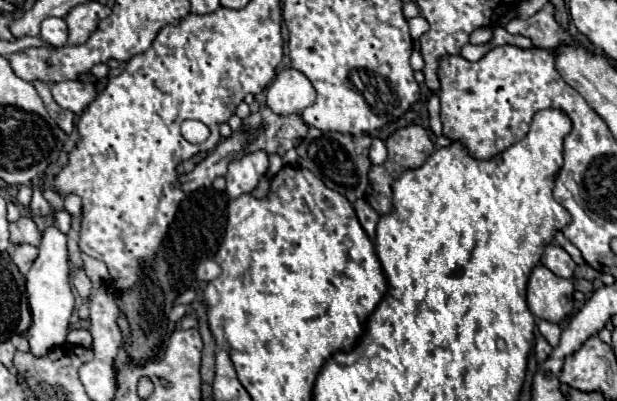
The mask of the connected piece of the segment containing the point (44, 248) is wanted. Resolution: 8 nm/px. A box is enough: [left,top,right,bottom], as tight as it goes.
[24,226,74,358]

